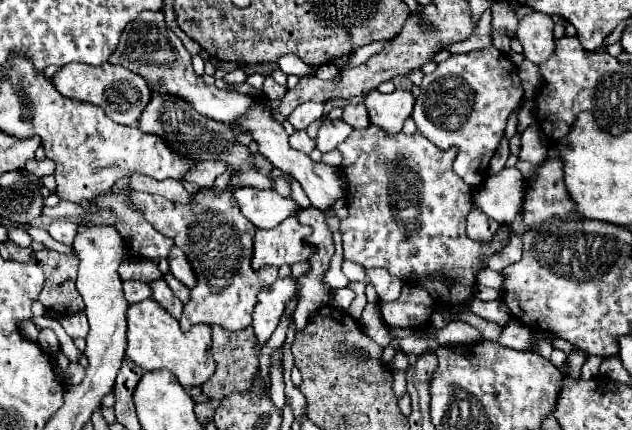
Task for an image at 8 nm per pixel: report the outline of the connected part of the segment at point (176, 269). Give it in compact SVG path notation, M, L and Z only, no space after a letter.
M174 246L170 250L170 256L168 256L168 262L170 262L170 272L174 274L174 278L178 278L182 284L186 284L188 288L194 288L194 282L196 282L196 276L194 276L194 270L186 258L186 254Z

